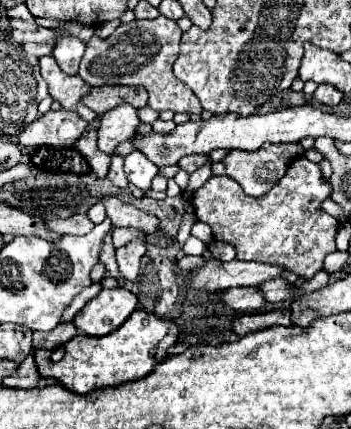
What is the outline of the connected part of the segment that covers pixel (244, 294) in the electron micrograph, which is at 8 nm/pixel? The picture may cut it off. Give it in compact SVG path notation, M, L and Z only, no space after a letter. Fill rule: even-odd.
M234 287L222 293L222 303L234 311L248 313L264 307L264 297L256 287Z

